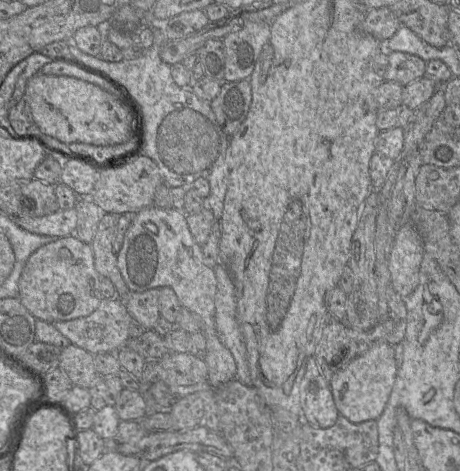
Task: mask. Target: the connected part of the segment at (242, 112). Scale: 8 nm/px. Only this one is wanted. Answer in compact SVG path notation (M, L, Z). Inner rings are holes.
M248 79L222 82L220 92L210 105L218 124L229 137L245 120L251 101L252 90Z

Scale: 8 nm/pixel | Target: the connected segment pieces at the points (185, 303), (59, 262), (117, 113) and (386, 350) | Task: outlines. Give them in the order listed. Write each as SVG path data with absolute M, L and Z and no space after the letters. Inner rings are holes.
M154 205L141 209L133 215L117 257L118 268L130 291L143 292L168 286L173 289L183 307L200 317L201 331L199 332L206 339L206 353L203 359L208 370L209 385L215 389L235 379L235 360L220 341L216 330L215 271L204 263L202 246L194 240L186 221L186 214L174 208L162 209Z
M74 234L60 237L43 245L28 258L19 279L19 300L35 317L49 323L68 321L90 315L97 309L103 297L100 291L101 275L94 266L91 244L84 243Z
M35 74L27 83L23 98L42 133L66 145L84 143L114 145L130 138L131 114L118 97L90 82L68 76Z
M385 341L374 342L344 368L333 373L328 384L338 413L351 423L377 420L390 397L397 369L394 347Z

